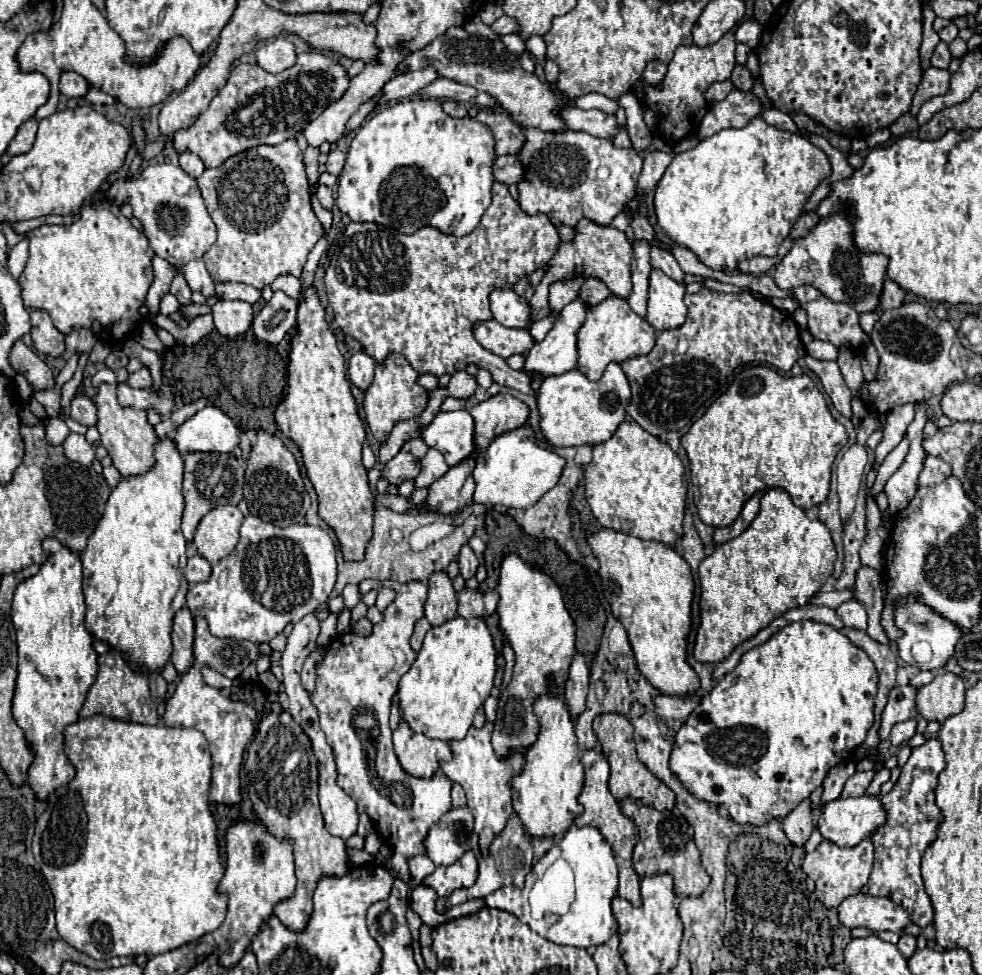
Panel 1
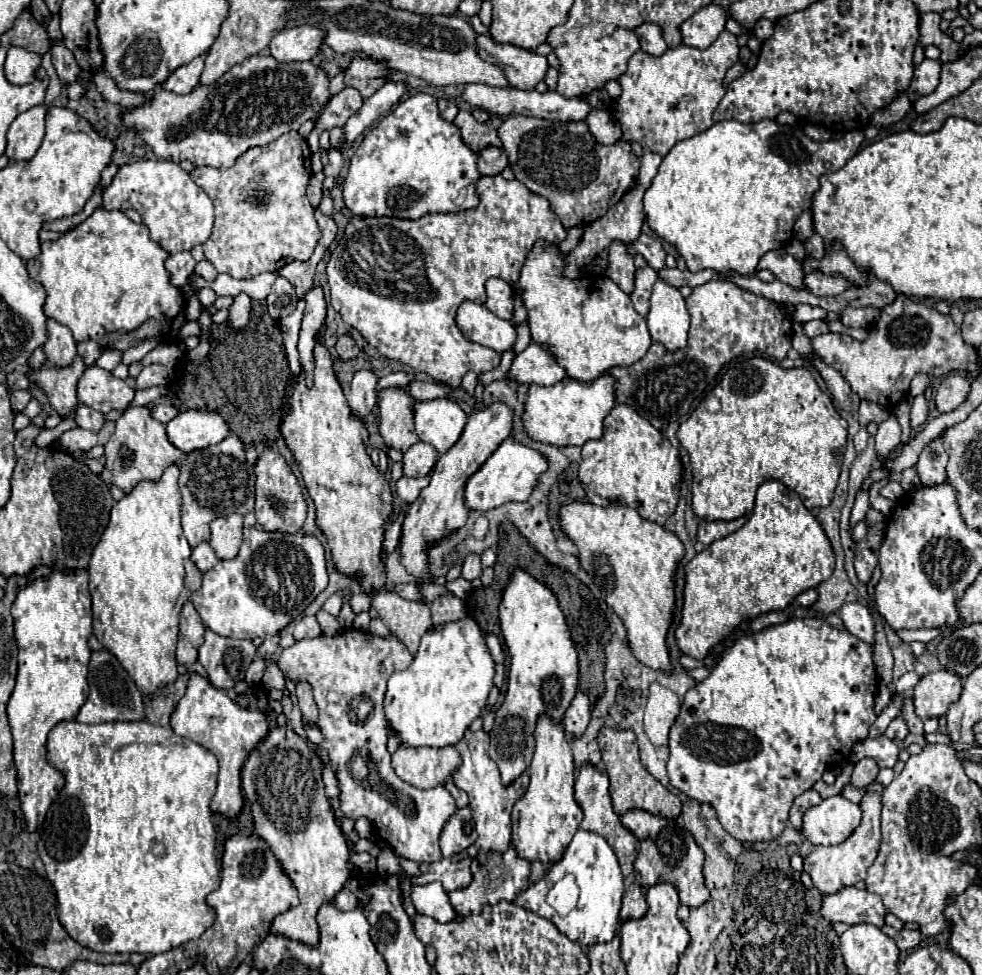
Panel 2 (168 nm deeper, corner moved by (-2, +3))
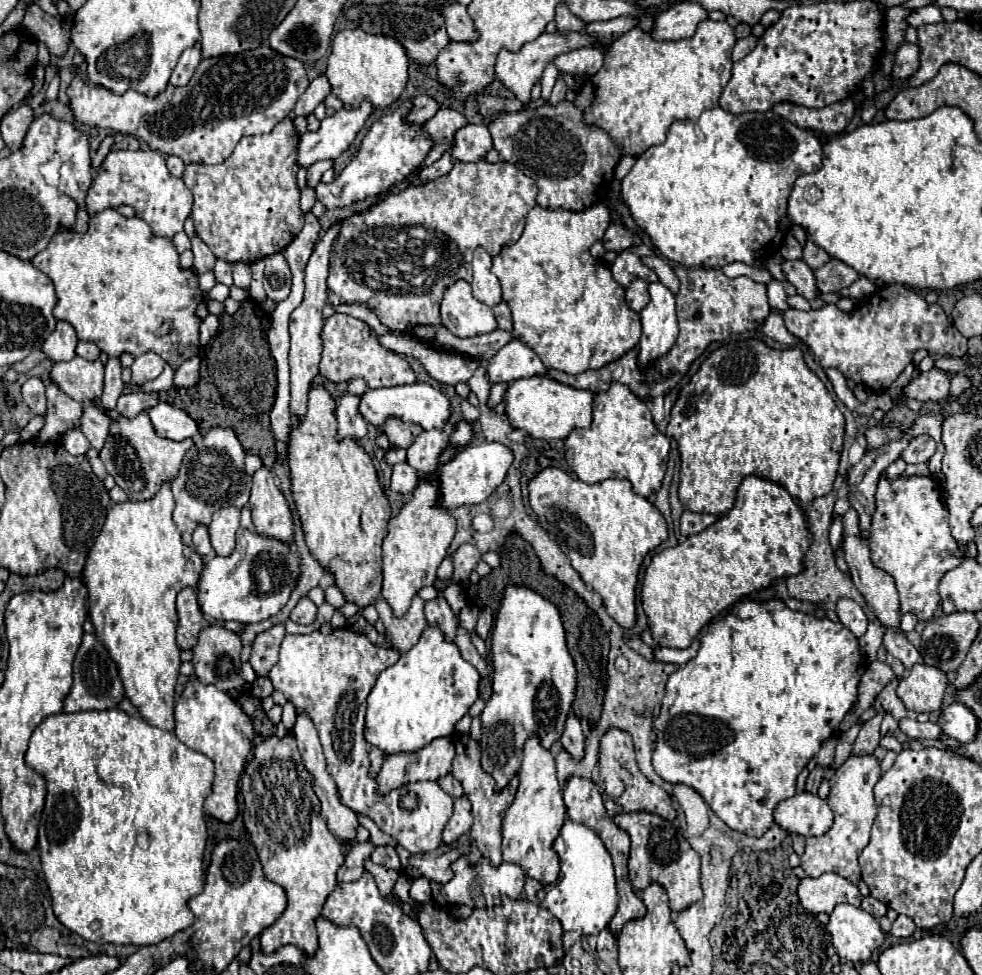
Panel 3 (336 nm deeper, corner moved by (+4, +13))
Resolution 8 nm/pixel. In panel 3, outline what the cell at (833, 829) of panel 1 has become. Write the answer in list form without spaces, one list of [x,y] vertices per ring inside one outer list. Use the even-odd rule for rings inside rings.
[[[801,792],[783,800],[783,804],[777,804],[775,824],[793,834],[821,836],[831,828],[833,812],[819,796]]]

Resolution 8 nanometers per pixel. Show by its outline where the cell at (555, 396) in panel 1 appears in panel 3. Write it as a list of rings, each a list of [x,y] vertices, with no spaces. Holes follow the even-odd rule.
[[[545,376],[519,378],[507,386],[505,392],[505,414],[513,428],[527,432],[531,438],[541,440],[559,440],[567,438],[573,428],[589,428],[591,426],[591,406],[593,392],[591,390],[575,390],[557,380]]]

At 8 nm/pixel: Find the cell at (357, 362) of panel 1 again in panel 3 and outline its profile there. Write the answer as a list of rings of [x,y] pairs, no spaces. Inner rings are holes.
[[[343,394],[337,402],[337,410],[335,410],[335,418],[337,418],[337,440],[345,440],[351,438],[355,442],[359,442],[365,434],[367,434],[367,424],[363,420],[363,416],[357,410],[359,406],[359,396],[353,394]]]

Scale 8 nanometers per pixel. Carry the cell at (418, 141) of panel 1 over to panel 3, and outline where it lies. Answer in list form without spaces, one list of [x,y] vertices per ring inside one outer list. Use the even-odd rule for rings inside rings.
[[[405,100],[393,112],[381,116],[365,134],[357,158],[353,158],[351,164],[331,184],[321,182],[315,188],[317,200],[323,202],[327,210],[343,208],[357,200],[379,196],[381,192],[389,190],[395,182],[409,176],[423,162],[433,142],[429,140],[423,126],[413,126],[405,122],[405,114],[409,112],[409,108],[411,108],[411,100]]]

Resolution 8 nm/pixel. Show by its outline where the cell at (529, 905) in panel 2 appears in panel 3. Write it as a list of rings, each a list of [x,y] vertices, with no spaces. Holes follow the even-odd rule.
[[[565,820],[557,840],[553,842],[553,850],[559,856],[561,874],[555,884],[541,888],[541,906],[545,906],[565,930],[573,930],[577,934],[599,934],[609,926],[617,912],[617,888],[609,852],[593,830],[571,820]]]

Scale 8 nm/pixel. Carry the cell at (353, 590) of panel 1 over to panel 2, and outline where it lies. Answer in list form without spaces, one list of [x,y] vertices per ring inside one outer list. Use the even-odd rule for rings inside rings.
[[[399,584],[399,586],[393,586],[391,592],[397,592],[405,600],[421,600],[417,584]]]

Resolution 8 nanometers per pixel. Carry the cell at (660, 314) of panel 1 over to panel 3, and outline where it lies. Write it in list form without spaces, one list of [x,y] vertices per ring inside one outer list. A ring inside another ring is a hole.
[[[661,282],[649,284],[651,302],[641,312],[643,336],[639,342],[639,368],[647,368],[659,356],[665,356],[677,340],[675,296]]]

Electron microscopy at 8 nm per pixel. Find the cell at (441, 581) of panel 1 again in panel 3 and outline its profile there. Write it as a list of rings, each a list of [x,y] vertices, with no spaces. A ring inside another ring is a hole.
[[[445,598],[429,600],[425,604],[425,618],[427,618],[427,624],[433,628],[439,628],[443,632],[443,636],[447,636],[447,640],[451,640],[451,642],[455,640],[459,622],[457,622],[457,616],[453,614],[453,610],[449,608]]]

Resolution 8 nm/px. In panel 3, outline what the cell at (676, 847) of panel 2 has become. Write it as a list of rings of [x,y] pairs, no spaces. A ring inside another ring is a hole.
[[[631,812],[615,816],[613,822],[631,836],[629,878],[635,892],[645,890],[651,882],[661,884],[669,896],[669,908],[673,912],[681,912],[703,898],[699,880],[699,856],[669,820],[649,812]]]

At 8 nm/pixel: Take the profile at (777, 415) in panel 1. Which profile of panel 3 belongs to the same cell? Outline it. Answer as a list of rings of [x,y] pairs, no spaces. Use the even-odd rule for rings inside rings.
[[[749,338],[749,340],[739,340],[739,342],[729,342],[719,346],[717,350],[713,350],[705,362],[701,364],[701,368],[691,376],[691,380],[681,388],[677,402],[671,408],[671,422],[667,426],[667,434],[671,434],[677,444],[679,444],[679,454],[681,454],[681,476],[679,476],[679,500],[683,502],[683,506],[691,512],[707,512],[707,514],[717,514],[723,516],[733,508],[735,502],[735,494],[737,494],[737,486],[741,484],[741,480],[745,476],[757,476],[763,480],[771,480],[779,486],[783,486],[791,498],[797,504],[809,504],[813,502],[817,496],[825,496],[831,492],[833,488],[833,480],[837,474],[837,466],[839,466],[839,454],[841,454],[841,446],[843,446],[843,432],[845,432],[845,418],[841,414],[841,410],[837,408],[835,400],[831,398],[831,394],[827,392],[825,384],[819,380],[819,376],[815,372],[811,372],[803,360],[803,352],[801,348],[791,348],[791,350],[775,350],[769,348],[765,342],[761,342],[759,338]]]

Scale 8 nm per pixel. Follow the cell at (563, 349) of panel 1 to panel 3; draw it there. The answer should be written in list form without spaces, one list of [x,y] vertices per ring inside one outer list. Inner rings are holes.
[[[511,340],[509,344],[505,344],[489,360],[489,366],[487,366],[487,378],[493,384],[537,376],[543,372],[545,372],[545,366],[541,358],[519,340]]]

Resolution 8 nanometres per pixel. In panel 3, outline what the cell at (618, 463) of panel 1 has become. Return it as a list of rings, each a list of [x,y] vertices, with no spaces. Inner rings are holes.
[[[611,382],[607,392],[593,396],[591,428],[575,428],[565,438],[565,460],[579,480],[595,484],[607,478],[625,478],[637,494],[647,498],[661,486],[667,452],[669,440],[655,428],[647,404],[619,382]]]

